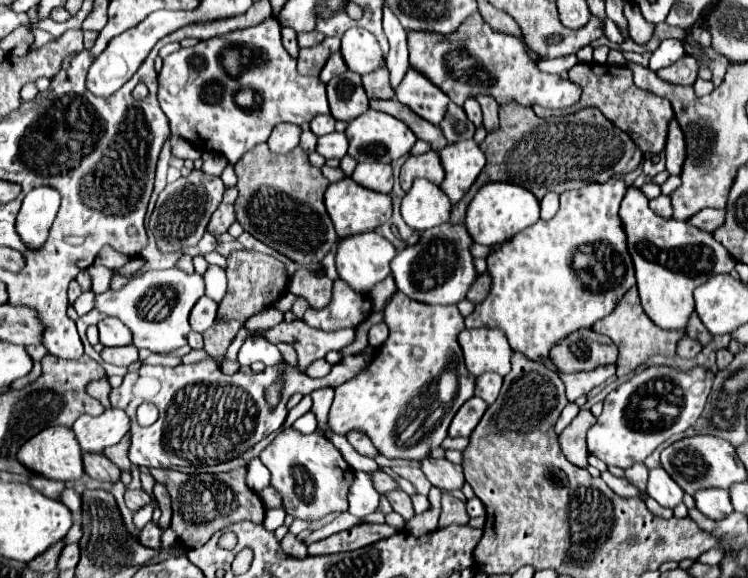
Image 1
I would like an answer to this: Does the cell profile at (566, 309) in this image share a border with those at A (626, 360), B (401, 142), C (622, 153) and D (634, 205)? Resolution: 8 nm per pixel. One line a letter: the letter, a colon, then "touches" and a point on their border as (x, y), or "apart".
A: touches (613, 307)
B: apart
C: touches (589, 184)
D: touches (626, 236)

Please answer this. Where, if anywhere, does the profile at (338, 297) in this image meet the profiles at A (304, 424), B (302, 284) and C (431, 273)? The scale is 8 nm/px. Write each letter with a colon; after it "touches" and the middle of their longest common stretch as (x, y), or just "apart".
A: apart
B: touches (331, 298)
C: apart

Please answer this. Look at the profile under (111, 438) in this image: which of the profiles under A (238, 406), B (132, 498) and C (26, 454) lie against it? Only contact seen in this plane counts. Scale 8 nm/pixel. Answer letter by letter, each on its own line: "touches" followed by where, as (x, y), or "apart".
A: touches (126, 413)
B: apart
C: touches (77, 439)

